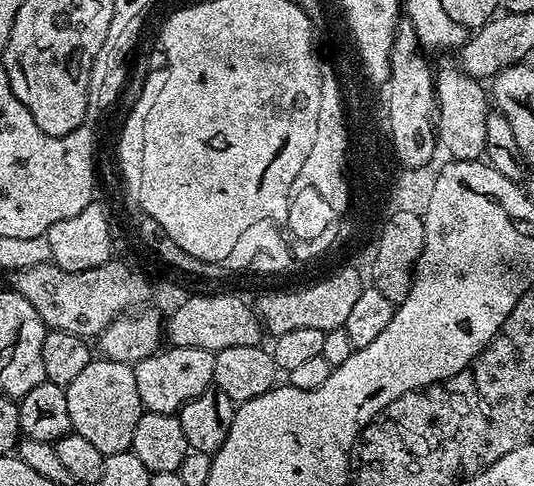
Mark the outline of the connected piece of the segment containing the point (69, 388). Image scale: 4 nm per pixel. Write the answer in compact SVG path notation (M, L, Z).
M93 358L73 382L65 385L69 402L69 422L72 432L81 434L103 456L128 451L133 442L133 429L137 418L145 411L141 394L137 394L137 378L134 367L116 360Z

